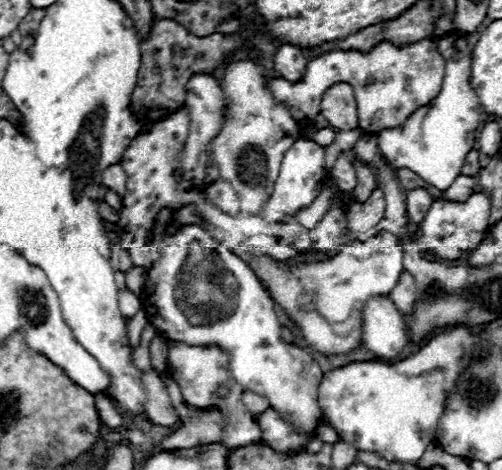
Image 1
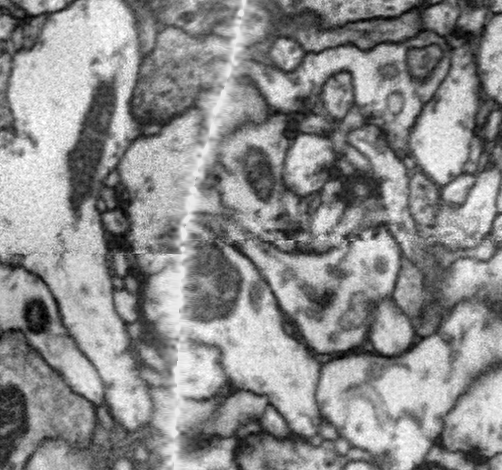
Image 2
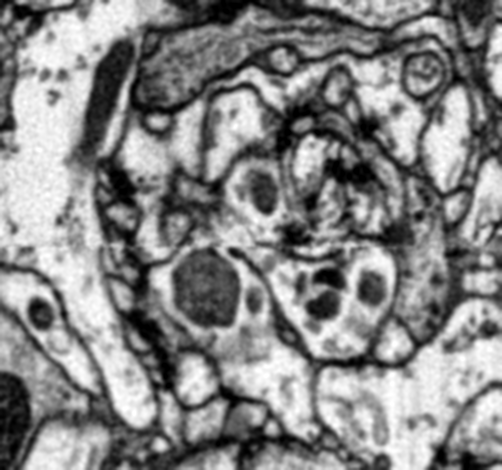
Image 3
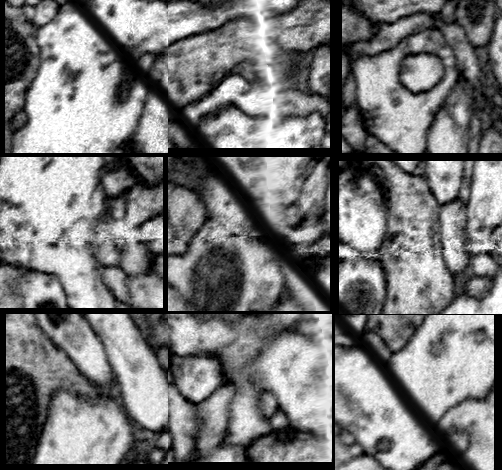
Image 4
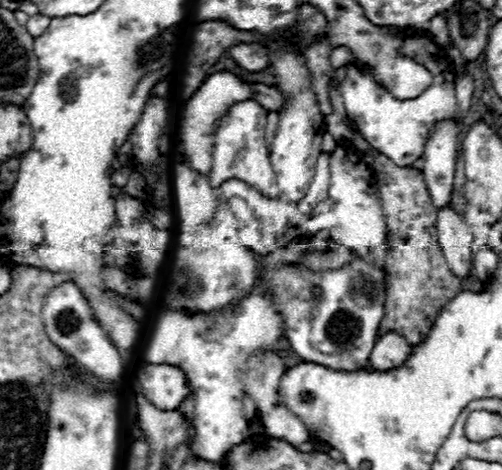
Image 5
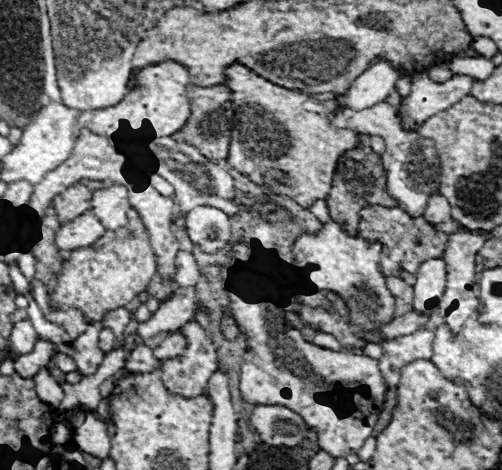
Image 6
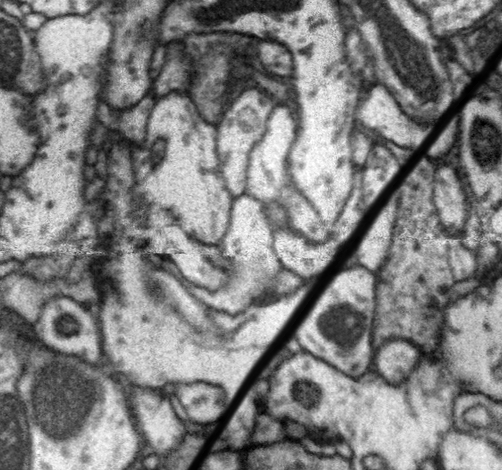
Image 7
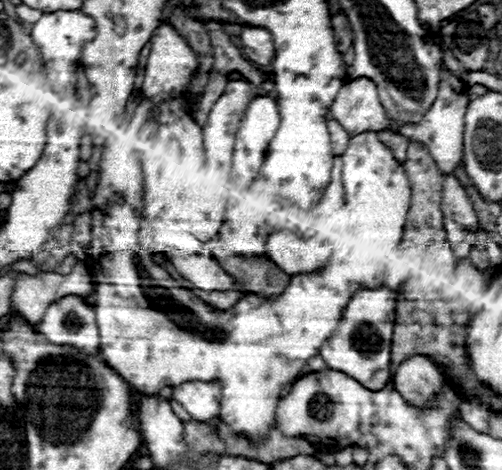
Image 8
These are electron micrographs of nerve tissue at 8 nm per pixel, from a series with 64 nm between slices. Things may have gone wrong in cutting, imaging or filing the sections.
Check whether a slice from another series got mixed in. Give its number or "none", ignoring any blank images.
6

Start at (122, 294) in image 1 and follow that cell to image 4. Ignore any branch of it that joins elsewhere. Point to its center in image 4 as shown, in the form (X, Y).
(116, 278)

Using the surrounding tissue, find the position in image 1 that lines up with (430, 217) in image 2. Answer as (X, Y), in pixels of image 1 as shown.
(429, 224)

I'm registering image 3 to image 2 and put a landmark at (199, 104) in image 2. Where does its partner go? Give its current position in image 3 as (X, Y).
(197, 97)

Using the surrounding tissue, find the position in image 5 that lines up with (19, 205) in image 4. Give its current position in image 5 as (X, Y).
(34, 212)

